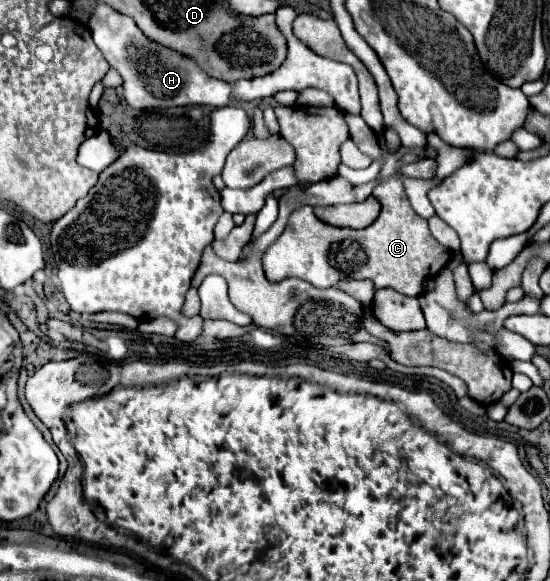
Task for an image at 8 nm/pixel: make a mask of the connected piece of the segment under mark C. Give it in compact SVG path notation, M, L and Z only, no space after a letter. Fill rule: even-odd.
M390 178L382 184L378 184L372 192L372 196L382 204L380 216L364 230L352 230L352 228L330 228L328 224L322 224L310 206L302 206L292 212L290 222L282 236L266 250L264 254L264 274L270 282L282 282L286 278L300 278L310 282L316 288L332 288L342 280L370 280L374 282L376 290L392 288L396 292L402 292L404 296L420 296L424 290L424 280L434 278L452 258L452 252L444 248L428 228L428 222L420 218L408 204L402 182L396 178Z

